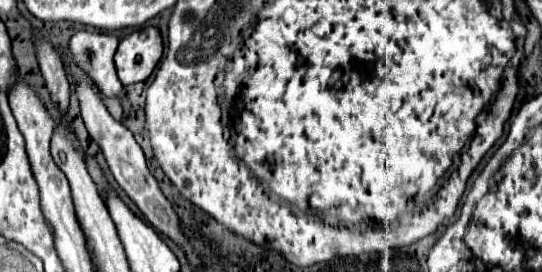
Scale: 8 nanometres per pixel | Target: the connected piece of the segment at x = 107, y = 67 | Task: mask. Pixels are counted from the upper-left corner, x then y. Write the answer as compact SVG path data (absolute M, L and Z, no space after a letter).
M87 29L77 31L69 41L71 53L79 67L93 79L99 91L107 97L115 97L123 89L113 63L117 45L119 37L115 33Z

